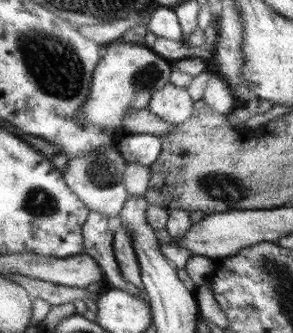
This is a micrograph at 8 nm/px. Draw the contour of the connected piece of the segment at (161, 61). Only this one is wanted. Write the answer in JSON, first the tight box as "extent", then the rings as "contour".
{"extent":[77,40,173,131],"contour":[[[120,40],[106,46],[106,55],[101,59],[93,74],[91,93],[88,101],[81,107],[81,114],[77,119],[83,125],[91,123],[96,127],[101,127],[101,129],[108,130],[111,127],[112,131],[115,131],[124,125],[126,114],[129,114],[135,109],[148,107],[153,94],[169,82],[169,78],[172,77],[173,66],[164,56],[158,55],[152,48],[148,48],[142,43],[132,44]]]}

